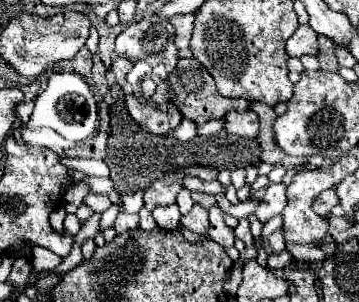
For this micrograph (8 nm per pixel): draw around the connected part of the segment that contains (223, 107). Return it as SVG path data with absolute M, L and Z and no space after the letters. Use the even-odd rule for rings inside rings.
M182 58L178 62L178 70L174 70L174 74L168 76L168 82L170 82L172 90L174 90L172 102L178 106L178 110L182 110L182 114L186 118L194 120L196 124L204 124L208 120L224 118L224 114L228 114L230 110L246 112L252 106L250 100L230 100L230 98L220 96L214 78L210 76L210 72L196 58Z

